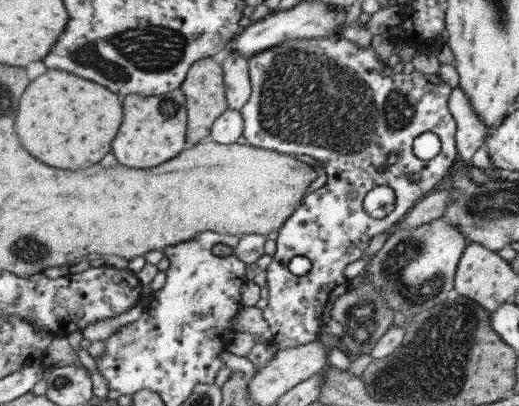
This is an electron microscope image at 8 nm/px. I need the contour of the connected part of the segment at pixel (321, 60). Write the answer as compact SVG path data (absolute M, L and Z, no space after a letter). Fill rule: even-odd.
M342 36L295 38L251 56L248 63L253 92L249 102L240 110L244 116L244 137L248 144L291 156L310 156L323 165L328 176L325 184L320 189L314 188L296 214L281 228L275 240L277 250L266 270L268 304L262 314L272 338L280 350L285 350L311 344L323 334L337 300L349 292L350 280L343 274L345 266L363 258L365 248L377 234L398 225L421 199L446 183L460 162L456 139L458 124L448 105L453 89L439 76L415 70L409 74L401 72L384 76L386 62L379 59L371 44L367 48L359 48ZM425 132L433 132L438 137L441 150L432 159L421 160L413 152L413 142ZM393 154L399 156L399 162L384 166ZM411 172L421 174L417 184L409 180ZM377 186L389 186L396 195L395 208L380 219L372 218L363 208L365 196ZM295 256L305 256L310 260L312 267L308 273L296 276L289 270L289 262Z

